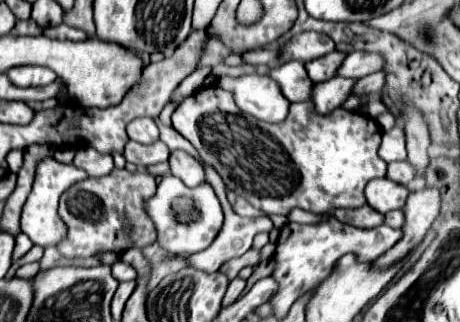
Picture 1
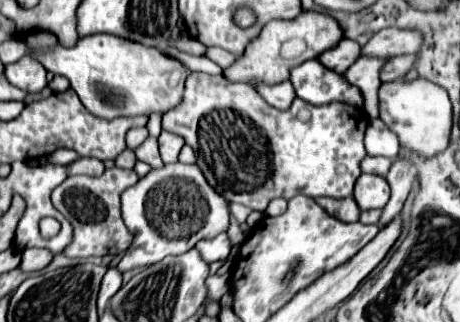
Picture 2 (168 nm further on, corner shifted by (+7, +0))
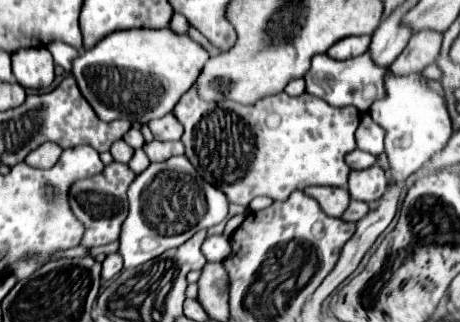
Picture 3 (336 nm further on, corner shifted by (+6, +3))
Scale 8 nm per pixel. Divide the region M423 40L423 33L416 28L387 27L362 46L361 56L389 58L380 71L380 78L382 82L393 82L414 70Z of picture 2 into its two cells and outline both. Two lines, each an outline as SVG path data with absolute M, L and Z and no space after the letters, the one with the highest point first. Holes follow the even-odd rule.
M387 27L375 33L361 48L361 56L392 58L398 55L418 54L424 35L416 28Z
M405 54L389 58L389 61L385 63L382 71L380 71L381 81L393 82L405 77L409 71L414 70L414 64L417 60L418 54Z

